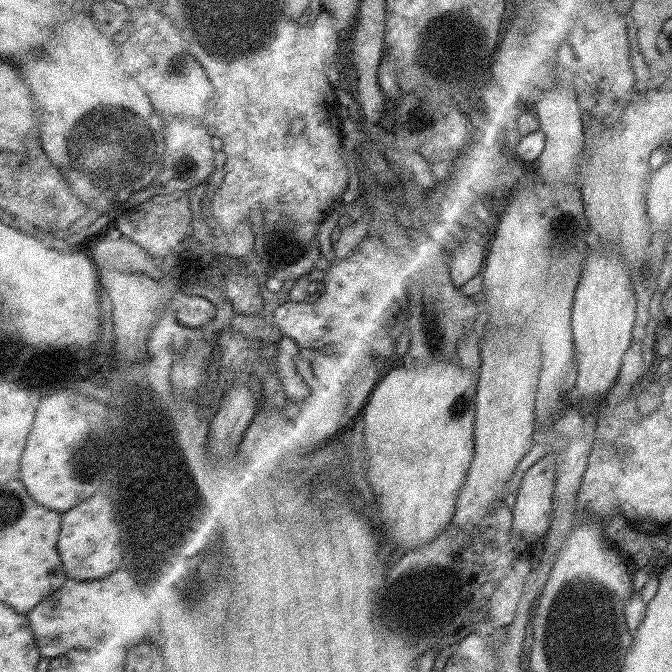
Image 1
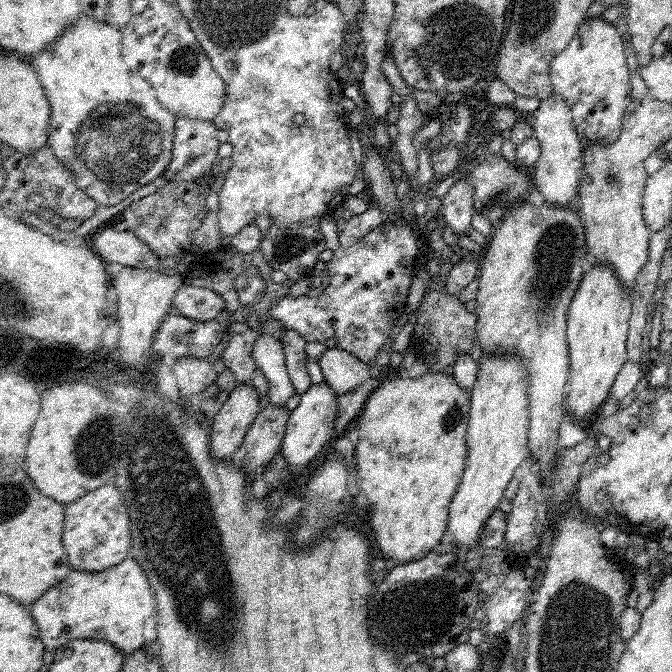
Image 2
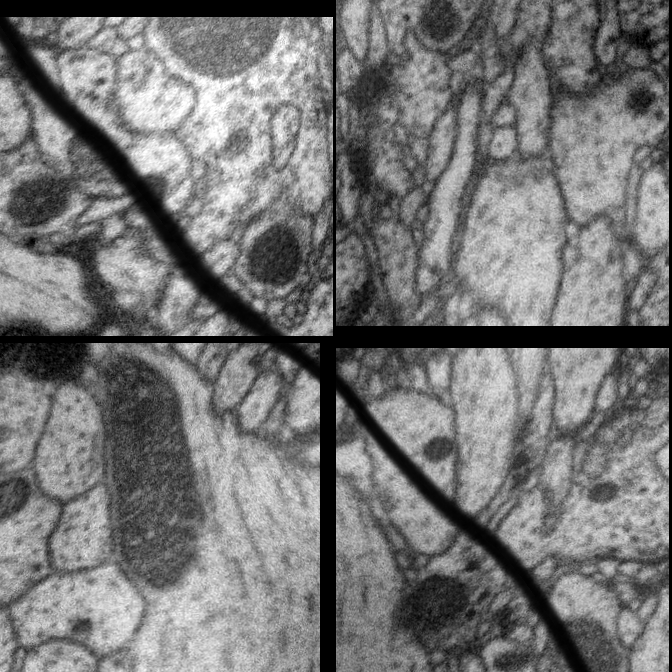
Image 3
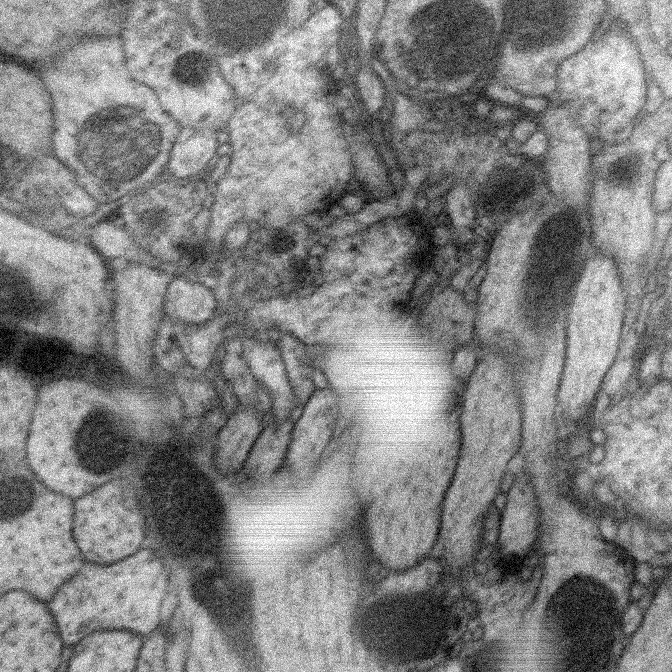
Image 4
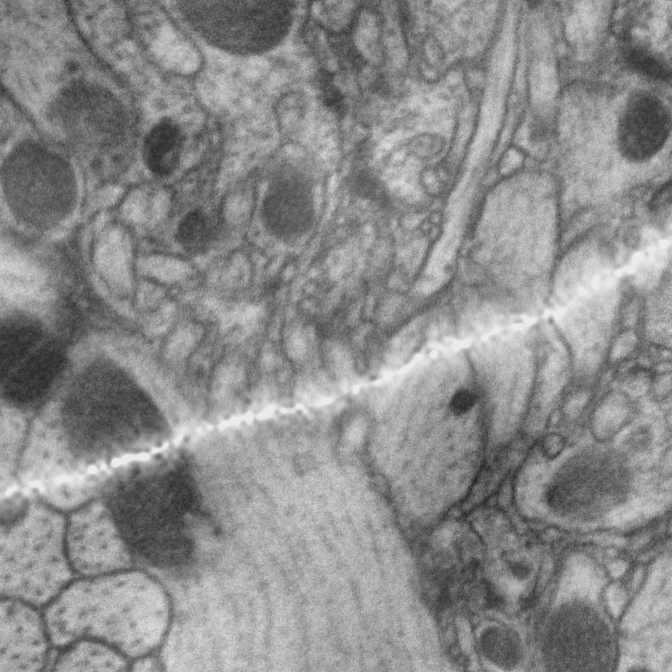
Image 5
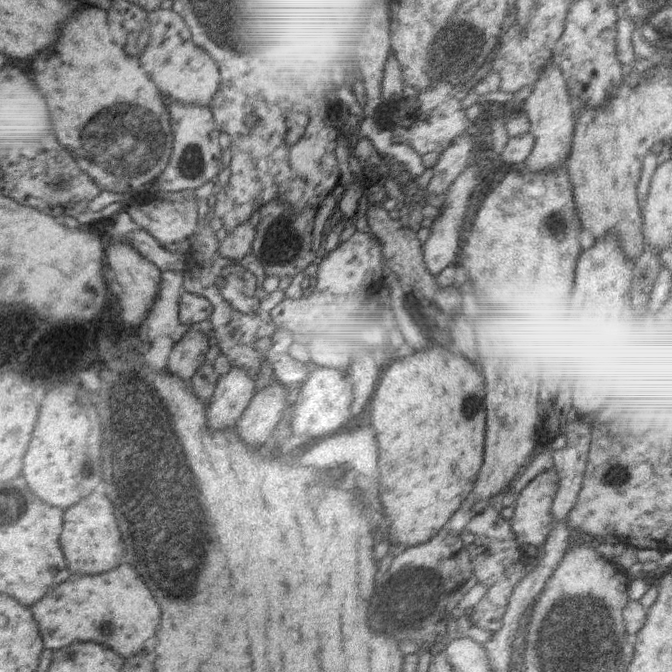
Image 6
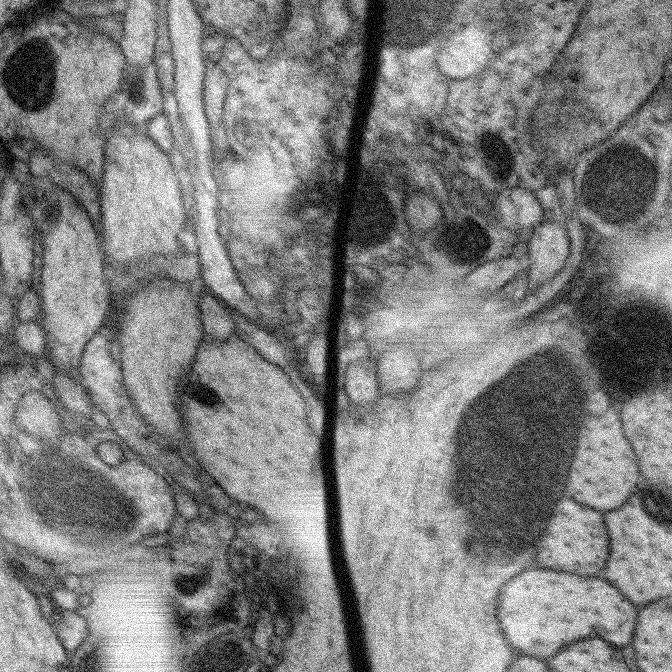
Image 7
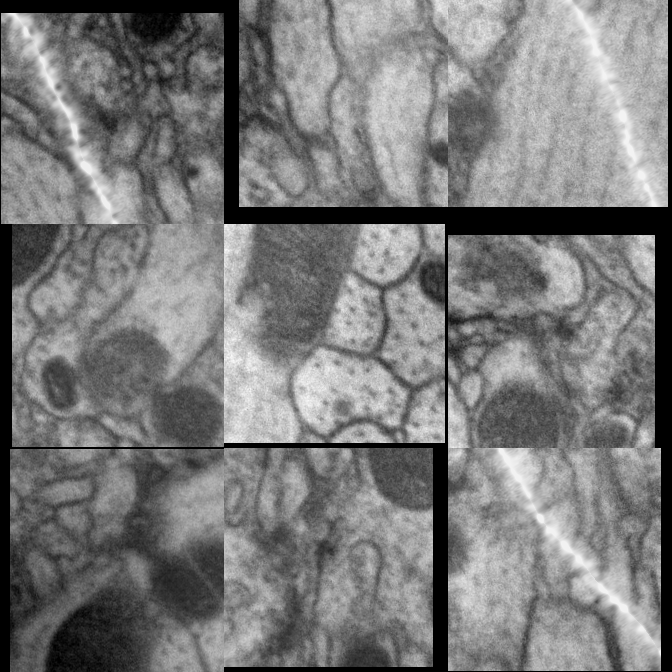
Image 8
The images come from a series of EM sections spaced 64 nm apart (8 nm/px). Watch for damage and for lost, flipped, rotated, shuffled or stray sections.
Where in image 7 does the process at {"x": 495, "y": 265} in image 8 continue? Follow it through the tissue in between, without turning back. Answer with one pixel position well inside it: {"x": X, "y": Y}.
{"x": 71, "y": 502}

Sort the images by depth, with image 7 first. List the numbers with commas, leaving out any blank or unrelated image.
7, 5, 8, 3, 6, 1, 2, 4

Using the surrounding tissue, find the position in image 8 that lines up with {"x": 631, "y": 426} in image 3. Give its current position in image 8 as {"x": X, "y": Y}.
{"x": 254, "y": 141}

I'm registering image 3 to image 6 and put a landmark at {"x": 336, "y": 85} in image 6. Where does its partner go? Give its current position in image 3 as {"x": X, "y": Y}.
{"x": 324, "y": 87}

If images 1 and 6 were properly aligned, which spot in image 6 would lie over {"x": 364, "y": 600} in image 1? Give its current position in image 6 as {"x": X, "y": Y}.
{"x": 352, "y": 608}

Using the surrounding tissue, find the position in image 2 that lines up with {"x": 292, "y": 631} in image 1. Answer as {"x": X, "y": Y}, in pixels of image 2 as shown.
{"x": 287, "y": 639}

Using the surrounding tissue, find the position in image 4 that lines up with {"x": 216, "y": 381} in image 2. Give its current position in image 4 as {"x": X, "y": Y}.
{"x": 219, "y": 394}

